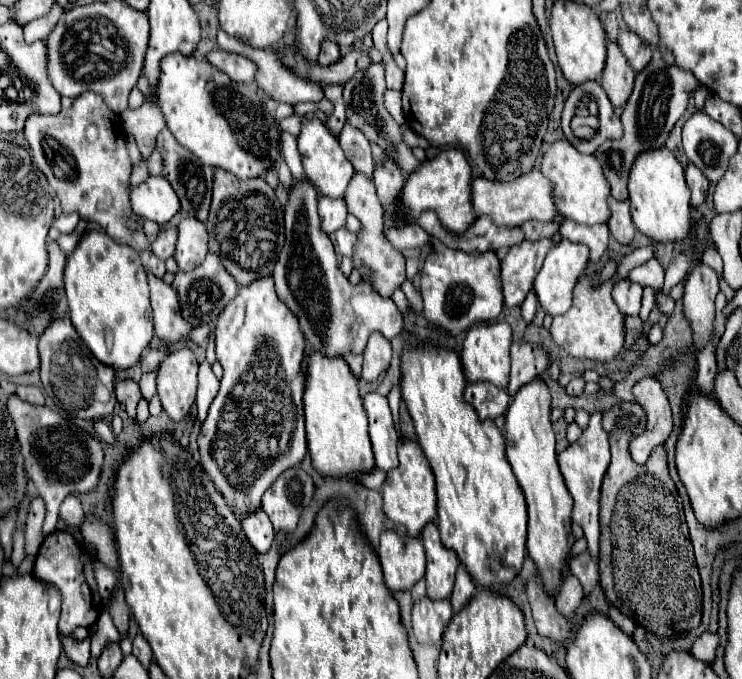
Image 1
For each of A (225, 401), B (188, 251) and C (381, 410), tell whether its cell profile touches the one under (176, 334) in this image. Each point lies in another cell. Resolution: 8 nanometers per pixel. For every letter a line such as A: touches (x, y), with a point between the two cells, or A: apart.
A: apart
B: apart
C: apart

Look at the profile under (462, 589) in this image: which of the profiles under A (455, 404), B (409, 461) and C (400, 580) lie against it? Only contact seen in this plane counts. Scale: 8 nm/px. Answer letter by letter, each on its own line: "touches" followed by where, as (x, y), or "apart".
A: touches (469, 573)
B: apart
C: apart

